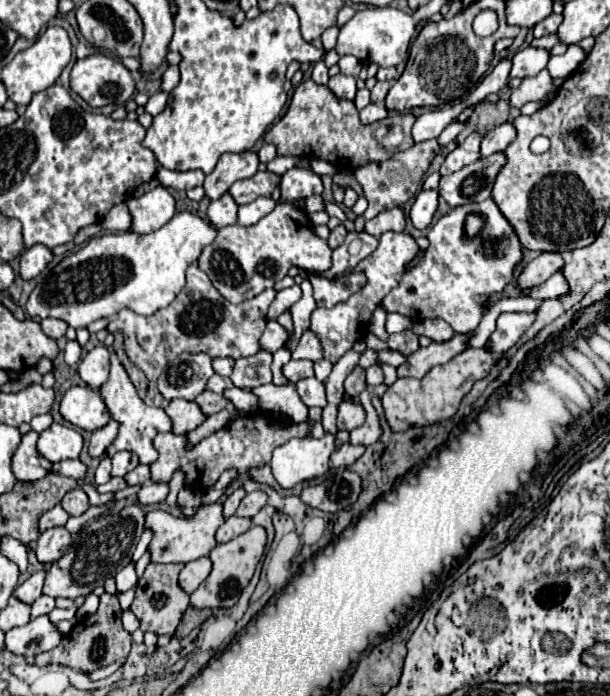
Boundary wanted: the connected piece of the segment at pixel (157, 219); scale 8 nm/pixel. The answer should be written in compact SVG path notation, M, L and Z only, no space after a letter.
M162 185L144 193L138 199L128 199L128 207L132 213L132 231L140 235L160 229L176 213L176 201Z

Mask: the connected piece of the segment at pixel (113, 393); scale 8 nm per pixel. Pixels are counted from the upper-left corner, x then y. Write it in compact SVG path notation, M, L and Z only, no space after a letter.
M112 353L112 369L110 369L110 379L108 383L100 389L102 397L104 397L104 403L106 407L110 409L112 413L112 419L116 419L120 423L120 431L118 431L118 437L114 439L114 443L108 447L108 455L114 455L116 451L132 451L140 457L140 463L154 463L158 453L152 445L152 437L156 437L156 433L162 433L162 431L170 431L172 429L172 421L170 417L164 413L164 409L158 409L158 407L148 407L142 403L142 399L138 397L134 385L130 383L124 367L120 365L118 357Z

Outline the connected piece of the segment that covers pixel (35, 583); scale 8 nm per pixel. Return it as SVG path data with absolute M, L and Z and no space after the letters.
M38 571L34 575L30 575L22 585L16 587L14 595L24 601L24 603L34 603L40 595L42 595L42 585L44 585L44 571Z

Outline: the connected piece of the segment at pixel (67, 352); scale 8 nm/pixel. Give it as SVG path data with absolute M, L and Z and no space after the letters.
M68 340L64 349L64 360L68 365L77 363L81 358L82 347L77 340Z

